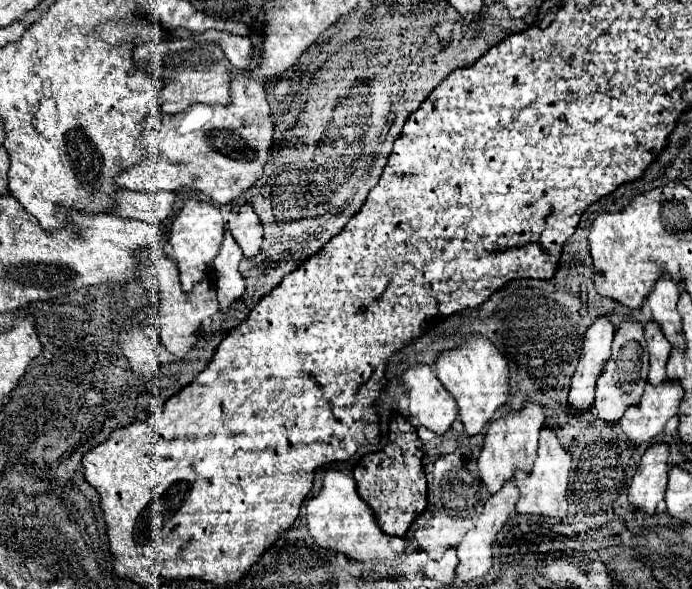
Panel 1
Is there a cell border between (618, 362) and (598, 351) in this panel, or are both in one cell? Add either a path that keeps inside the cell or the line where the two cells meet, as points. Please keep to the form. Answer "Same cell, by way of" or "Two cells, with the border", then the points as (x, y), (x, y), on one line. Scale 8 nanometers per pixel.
Two cells, with the border (592, 409), (599, 375), (602, 373), (604, 362), (608, 361), (612, 353), (612, 340), (616, 326)

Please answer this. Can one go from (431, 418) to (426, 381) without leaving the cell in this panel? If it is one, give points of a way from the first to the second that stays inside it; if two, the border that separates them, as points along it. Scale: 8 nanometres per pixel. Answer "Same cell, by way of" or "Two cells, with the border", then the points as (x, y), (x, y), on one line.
Same cell, by way of (429, 419)

